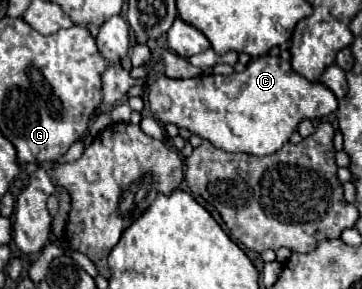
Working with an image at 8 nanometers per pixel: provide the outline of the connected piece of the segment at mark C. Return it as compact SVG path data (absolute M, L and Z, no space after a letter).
M262 55L248 63L246 71L232 73L228 77L224 75L200 75L192 79L170 79L166 75L154 79L148 85L148 101L150 111L154 117L166 125L174 123L176 127L186 127L192 133L200 135L202 139L208 139L214 147L228 151L228 153L250 153L250 155L270 155L276 153L288 139L292 137L294 129L302 119L322 119L336 111L338 101L334 97L334 109L332 109L332 91L326 89L326 85L312 83L306 77L298 75L292 65L280 57Z

